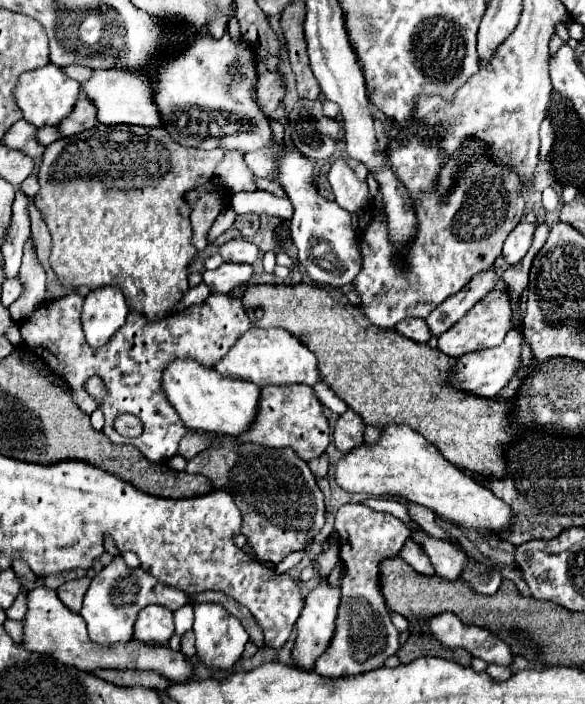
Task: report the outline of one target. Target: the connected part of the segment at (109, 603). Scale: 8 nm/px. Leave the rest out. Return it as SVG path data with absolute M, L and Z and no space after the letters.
M116 555L108 567L104 567L102 571L98 571L98 575L94 575L84 595L84 607L80 615L88 623L88 635L94 643L112 645L112 643L126 643L132 639L132 625L142 607L156 603L168 607L170 611L176 611L178 607L186 605L186 601L188 597L182 595L182 591L174 591L172 587L166 587L156 579L150 579L150 575L142 571L142 567L128 569L124 559Z

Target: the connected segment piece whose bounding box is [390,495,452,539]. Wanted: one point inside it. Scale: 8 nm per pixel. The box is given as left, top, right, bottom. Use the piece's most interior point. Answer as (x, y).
(423, 517)

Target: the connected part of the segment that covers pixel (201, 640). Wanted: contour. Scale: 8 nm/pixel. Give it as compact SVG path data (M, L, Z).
M200 603L194 605L194 633L196 633L196 655L198 659L212 669L230 669L244 651L248 641L248 633L242 627L240 619L230 615L222 605L216 603Z

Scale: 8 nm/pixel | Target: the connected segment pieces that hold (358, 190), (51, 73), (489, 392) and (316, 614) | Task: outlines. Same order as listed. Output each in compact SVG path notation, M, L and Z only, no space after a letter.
M342 157L334 161L334 165L328 173L328 181L334 189L336 203L340 207L344 207L346 211L354 213L368 203L370 193L368 193L366 181L360 181L356 177L356 173L352 171L352 167Z
M48 63L46 67L38 69L38 71L28 71L26 75L22 75L14 95L16 95L16 103L22 109L26 121L30 121L36 127L58 125L74 109L74 105L78 101L78 95L80 95L80 83L70 79L54 63Z
M512 327L502 345L498 345L494 349L486 349L486 351L466 353L464 357L458 359L456 367L452 369L450 383L454 387L468 391L468 393L474 393L474 395L496 397L516 377L516 373L522 365L522 339L524 339L524 333L518 327Z
M328 583L318 585L314 591L306 595L306 607L302 609L302 615L298 617L298 635L292 647L292 661L296 667L304 671L312 671L318 657L322 657L322 651L330 647L330 639L336 633L338 607L340 607L340 589L334 589Z

